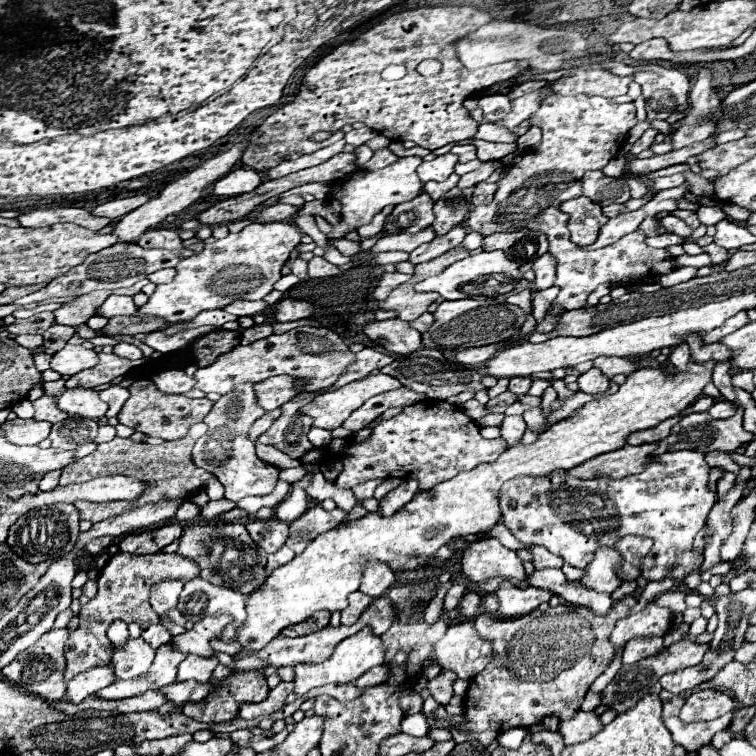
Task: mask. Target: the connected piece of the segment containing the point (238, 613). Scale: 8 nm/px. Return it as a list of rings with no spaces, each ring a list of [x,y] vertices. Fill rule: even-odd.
[[[194,578],[186,582],[176,608],[188,622],[198,622],[204,616],[212,616],[212,614],[232,614],[234,624],[222,634],[224,642],[234,640],[234,628],[242,624],[242,620],[246,618],[244,594],[240,590],[228,586],[216,586],[202,578]]]

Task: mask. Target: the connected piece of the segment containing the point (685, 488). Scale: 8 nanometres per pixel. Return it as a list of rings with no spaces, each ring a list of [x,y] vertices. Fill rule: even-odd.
[[[680,450],[658,456],[640,474],[632,474],[622,480],[612,480],[608,476],[598,476],[594,480],[578,480],[570,478],[566,470],[556,470],[542,478],[516,476],[508,480],[498,492],[502,524],[506,524],[514,538],[524,546],[544,546],[574,568],[586,568],[598,548],[602,546],[612,548],[620,538],[628,534],[652,538],[654,548],[642,562],[642,576],[646,580],[662,580],[668,574],[672,574],[676,582],[682,582],[692,570],[698,570],[702,564],[702,556],[692,550],[692,542],[700,528],[704,526],[706,516],[716,502],[716,494],[706,488],[708,474],[710,466],[704,460],[704,452]]]

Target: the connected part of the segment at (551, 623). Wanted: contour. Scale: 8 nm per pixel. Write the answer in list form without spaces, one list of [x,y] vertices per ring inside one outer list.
[[[626,596],[610,608],[606,616],[596,616],[588,608],[582,606],[570,606],[570,604],[558,604],[556,608],[548,608],[546,612],[534,610],[520,618],[498,618],[494,614],[478,614],[474,618],[476,630],[482,638],[490,640],[494,644],[494,658],[488,664],[490,668],[484,668],[476,678],[470,680],[470,688],[466,692],[464,700],[464,716],[468,722],[454,724],[450,730],[454,734],[454,742],[466,742],[466,740],[478,740],[482,746],[488,746],[494,738],[498,738],[502,732],[510,728],[526,728],[532,724],[540,724],[544,716],[558,716],[560,720],[570,720],[580,710],[580,704],[590,688],[590,684],[610,666],[614,658],[610,634],[616,626],[616,622],[624,616],[628,616],[630,608],[634,606],[632,596]]]

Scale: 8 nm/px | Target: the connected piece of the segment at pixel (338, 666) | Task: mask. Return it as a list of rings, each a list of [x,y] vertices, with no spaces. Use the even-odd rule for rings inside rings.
[[[362,628],[360,632],[356,632],[354,636],[342,640],[332,656],[320,664],[298,664],[296,666],[296,680],[294,680],[294,692],[298,694],[298,698],[306,696],[308,690],[324,686],[324,684],[348,684],[354,682],[356,678],[360,678],[364,672],[368,672],[370,668],[384,664],[384,656],[386,656],[386,646],[382,644],[380,636],[376,636],[372,632],[372,628]]]

